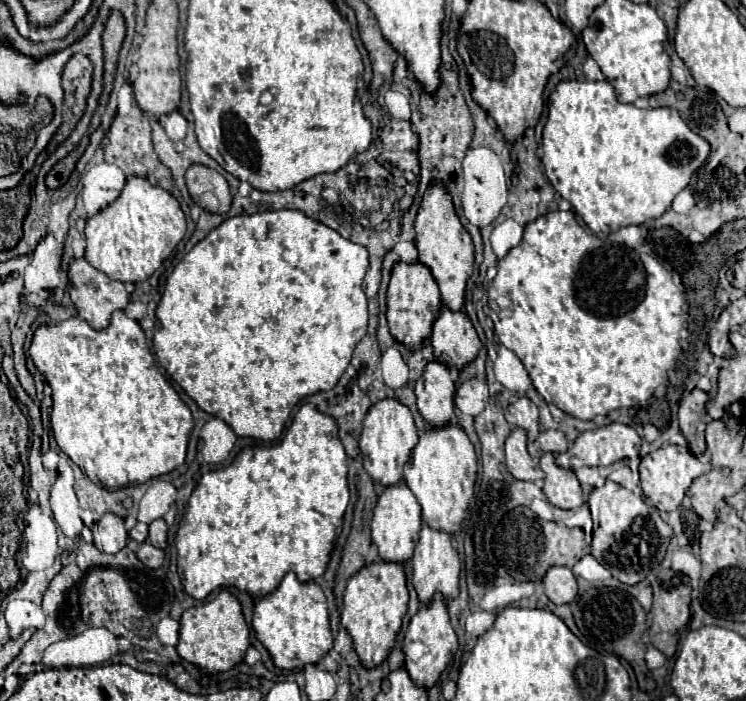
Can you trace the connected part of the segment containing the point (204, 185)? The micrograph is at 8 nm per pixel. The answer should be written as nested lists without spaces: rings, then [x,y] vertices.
[[[191,164],[185,174],[185,180],[193,202],[197,202],[201,208],[217,214],[225,214],[229,210],[229,184],[217,170],[211,170],[203,164]]]

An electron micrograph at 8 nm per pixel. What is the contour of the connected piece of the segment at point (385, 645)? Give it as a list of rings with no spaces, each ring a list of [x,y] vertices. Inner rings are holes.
[[[375,562],[361,568],[347,584],[341,612],[341,626],[349,632],[353,648],[365,668],[379,666],[395,646],[397,632],[401,628],[403,616],[407,612],[407,584],[401,564]]]

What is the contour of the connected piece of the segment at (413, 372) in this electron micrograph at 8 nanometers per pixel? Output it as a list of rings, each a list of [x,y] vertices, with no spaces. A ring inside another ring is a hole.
[[[429,342],[423,344],[423,350],[409,352],[409,356],[407,356],[409,384],[415,384],[415,382],[421,378],[421,374],[423,374],[423,370],[425,370],[427,362],[429,362],[431,358],[433,358],[433,352],[431,352],[431,344],[429,344]]]

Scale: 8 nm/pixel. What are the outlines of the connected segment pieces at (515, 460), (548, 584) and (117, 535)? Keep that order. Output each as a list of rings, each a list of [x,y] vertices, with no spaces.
[[[515,428],[507,440],[505,440],[505,458],[507,468],[517,480],[535,482],[545,478],[543,470],[539,468],[539,462],[533,460],[527,452],[527,434],[523,428]]]
[[[553,566],[543,578],[543,588],[553,604],[569,604],[577,596],[577,580],[567,566]]]
[[[103,514],[93,526],[93,542],[101,552],[117,554],[127,544],[127,528],[117,514]]]

